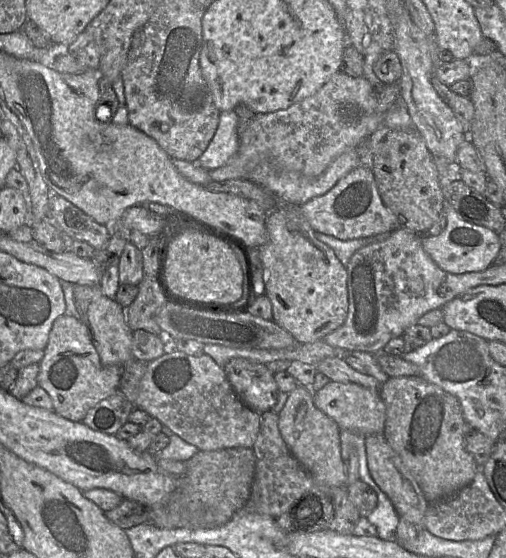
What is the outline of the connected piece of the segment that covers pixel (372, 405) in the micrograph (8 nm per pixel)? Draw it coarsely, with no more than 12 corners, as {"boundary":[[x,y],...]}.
{"boundary":[[330,381],[315,406],[340,430],[384,434],[378,390]]}

